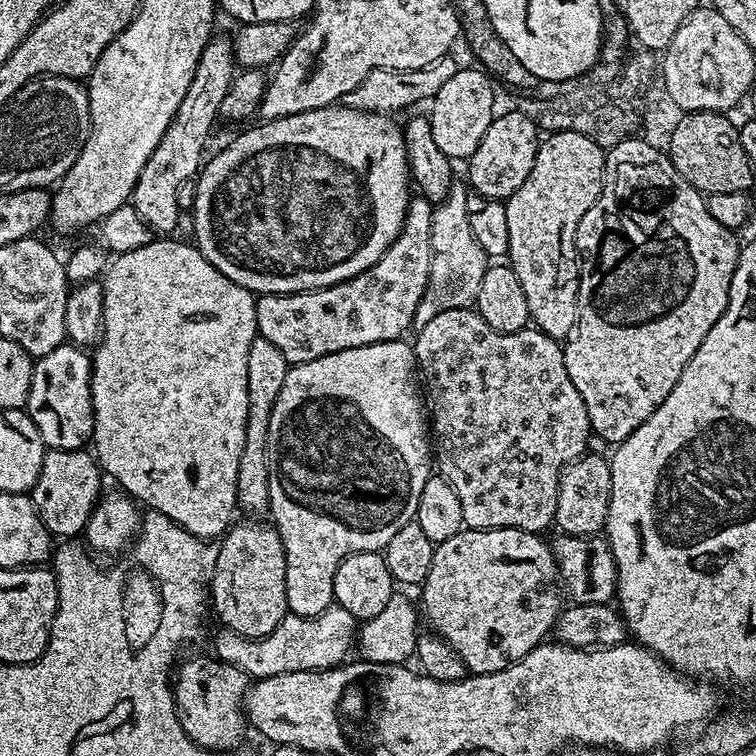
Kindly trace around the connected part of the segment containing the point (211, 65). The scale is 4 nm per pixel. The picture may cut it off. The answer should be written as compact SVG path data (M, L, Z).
M213 34L208 37L198 58L194 78L190 78L190 90L186 90L186 95L183 96L170 126L166 126L166 134L162 134L154 154L150 154L146 166L142 166L142 174L134 186L130 202L134 210L138 210L138 214L142 214L144 221L152 227L153 233L175 233L172 231L180 216L180 191L188 179L191 181L199 173L205 159L204 147L208 144L208 135L220 116L222 98L226 98L226 90L230 90L232 79L238 75L232 42L231 35Z

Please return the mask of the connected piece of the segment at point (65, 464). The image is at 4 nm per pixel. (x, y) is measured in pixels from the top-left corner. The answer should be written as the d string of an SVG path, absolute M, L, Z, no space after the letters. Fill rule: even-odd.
M48 448L45 451L38 482L32 487L30 495L46 530L53 537L76 538L87 529L88 519L102 499L100 480L102 469L91 451L79 448Z

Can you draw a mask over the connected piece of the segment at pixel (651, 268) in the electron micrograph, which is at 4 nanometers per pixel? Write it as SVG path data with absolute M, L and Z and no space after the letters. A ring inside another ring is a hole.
M629 138L611 145L604 157L604 188L596 200L596 205L591 210L593 217L604 223L604 237L600 240L600 257L596 260L596 269L585 275L580 281L580 292L576 295L576 326L572 329L572 335L567 337L564 349L564 365L566 374L570 374L570 382L574 382L574 390L582 394L582 402L586 402L586 414L590 418L590 426L597 437L601 436L609 446L621 444L662 402L666 402L666 394L674 390L678 378L682 378L682 370L686 370L686 362L694 358L694 350L702 346L702 338L710 334L714 322L722 318L722 314L728 305L730 298L730 282L734 278L736 263L740 257L741 241L736 241L737 233L733 229L722 226L722 222L714 219L710 214L705 193L699 192L678 170L672 165L667 151L655 148L644 140Z

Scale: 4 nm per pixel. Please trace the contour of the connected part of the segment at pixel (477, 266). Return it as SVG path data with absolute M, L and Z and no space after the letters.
M453 179L450 194L432 209L430 222L430 246L432 261L430 262L430 278L428 289L424 291L422 302L412 319L411 331L418 333L434 314L442 314L442 310L451 308L471 308L478 298L478 286L482 286L482 274L486 274L490 257L478 244L477 238L470 230L469 215L466 214L466 202L470 188L463 179Z

